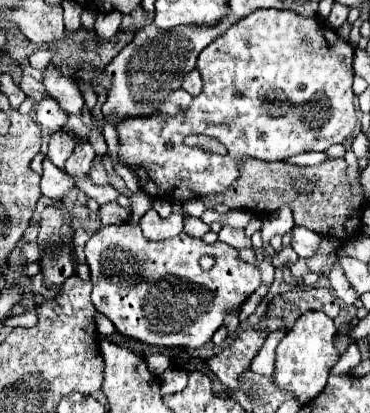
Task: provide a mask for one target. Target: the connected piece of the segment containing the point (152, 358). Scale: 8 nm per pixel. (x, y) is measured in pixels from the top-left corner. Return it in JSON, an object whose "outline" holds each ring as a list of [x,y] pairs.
{"outline":[[[155,353],[145,358],[147,367],[156,376],[161,375],[170,365],[170,360],[163,354]]]}

